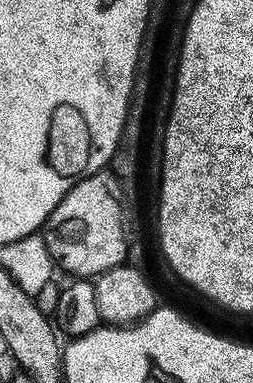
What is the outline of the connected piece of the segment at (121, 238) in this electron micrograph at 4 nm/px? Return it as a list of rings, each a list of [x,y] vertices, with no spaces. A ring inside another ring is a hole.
[[[104,170],[78,180],[49,214],[41,229],[43,241],[49,246],[54,263],[72,272],[72,277],[96,278],[124,263],[129,237],[123,222],[125,205],[119,201],[119,191],[121,185],[114,171]]]

